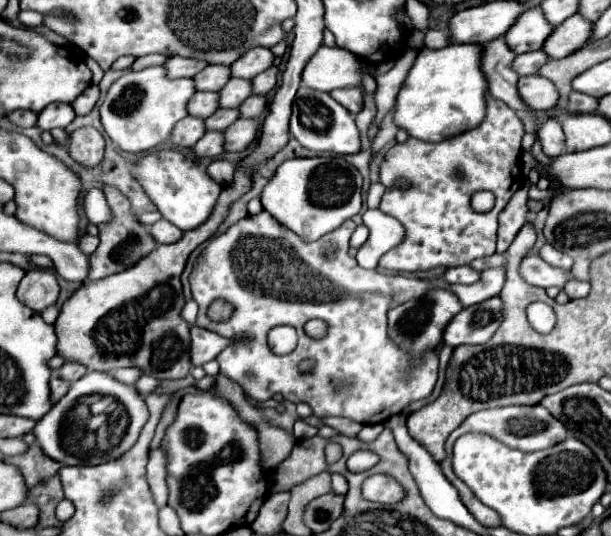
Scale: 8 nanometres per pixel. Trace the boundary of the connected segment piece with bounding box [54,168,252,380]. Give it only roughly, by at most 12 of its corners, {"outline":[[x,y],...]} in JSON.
{"outline":[[238,168],[212,216],[104,280],[54,322],[56,352],[88,368],[184,378],[180,274],[250,184]]}

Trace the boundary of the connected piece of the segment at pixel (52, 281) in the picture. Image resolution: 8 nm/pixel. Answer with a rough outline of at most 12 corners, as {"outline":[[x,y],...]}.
{"outline":[[32,268],[18,286],[18,300],[36,312],[54,304],[52,272]]}

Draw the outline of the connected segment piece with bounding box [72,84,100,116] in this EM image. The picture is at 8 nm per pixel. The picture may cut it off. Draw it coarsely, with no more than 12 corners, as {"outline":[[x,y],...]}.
{"outline":[[92,84],[72,102],[78,116],[88,114],[98,102],[100,90]]}

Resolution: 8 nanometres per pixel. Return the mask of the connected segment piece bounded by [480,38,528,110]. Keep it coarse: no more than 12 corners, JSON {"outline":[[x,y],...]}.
{"outline":[[502,38],[490,40],[480,70],[488,92],[512,110],[528,110],[510,70],[516,54]]}

